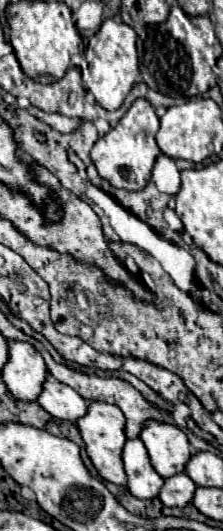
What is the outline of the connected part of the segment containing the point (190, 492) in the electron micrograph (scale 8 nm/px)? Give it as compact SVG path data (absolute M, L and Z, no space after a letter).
M186 473L180 475L172 475L172 479L166 479L158 499L166 505L166 507L184 507L192 501L196 491L196 485L192 483L192 479L188 479Z

